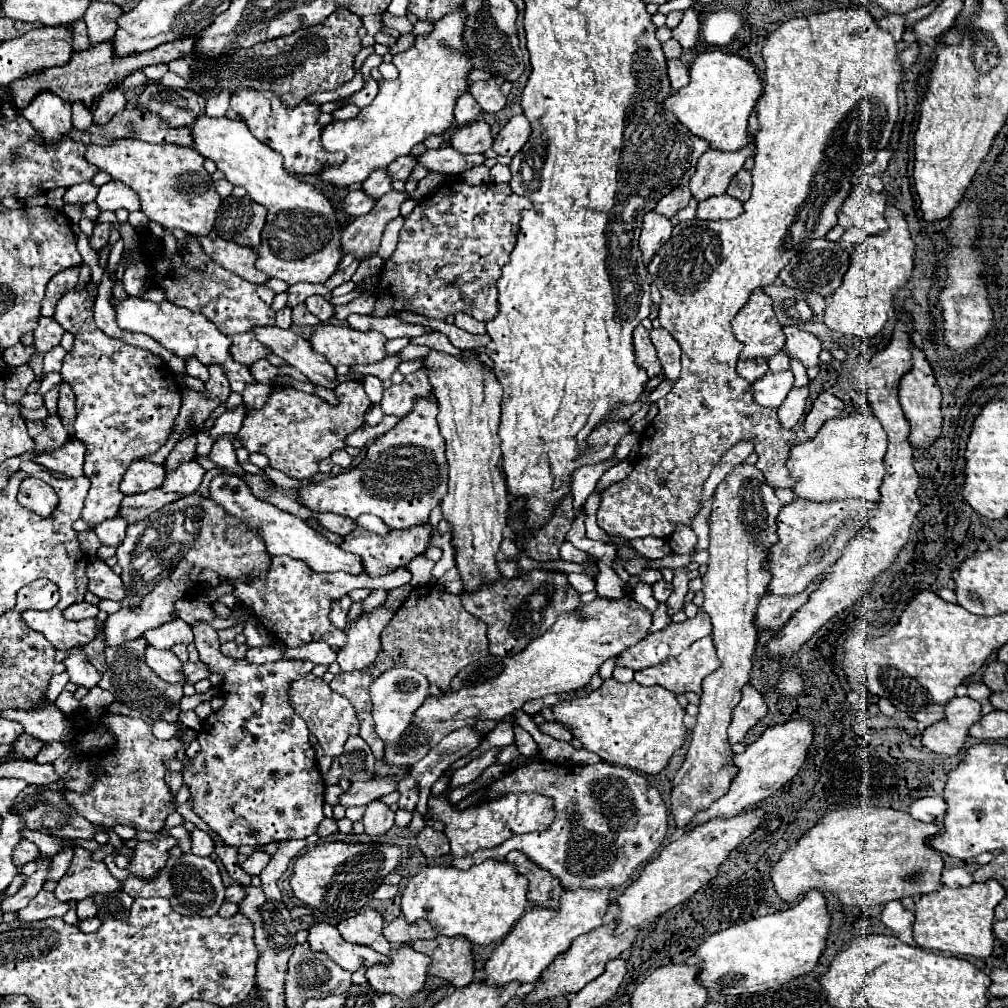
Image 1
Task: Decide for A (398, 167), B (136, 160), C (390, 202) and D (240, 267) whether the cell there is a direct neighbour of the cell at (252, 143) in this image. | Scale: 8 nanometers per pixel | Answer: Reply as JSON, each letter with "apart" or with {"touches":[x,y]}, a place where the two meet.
{"A":"apart","B":{"touches":[198,152]},"C":{"touches":[340,242]},"D":{"touches":[257,267]}}

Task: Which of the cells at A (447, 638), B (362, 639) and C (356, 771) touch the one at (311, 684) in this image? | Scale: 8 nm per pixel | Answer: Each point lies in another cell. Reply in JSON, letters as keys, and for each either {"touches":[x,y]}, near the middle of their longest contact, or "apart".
{"A":{"touches":[350,703]},"B":"apart","C":{"touches":[344,743]}}

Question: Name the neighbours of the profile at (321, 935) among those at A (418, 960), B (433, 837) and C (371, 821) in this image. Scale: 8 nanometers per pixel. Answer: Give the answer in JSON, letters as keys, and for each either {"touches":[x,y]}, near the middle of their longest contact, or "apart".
{"A":{"touches":[379,961]},"B":"apart","C":"apart"}

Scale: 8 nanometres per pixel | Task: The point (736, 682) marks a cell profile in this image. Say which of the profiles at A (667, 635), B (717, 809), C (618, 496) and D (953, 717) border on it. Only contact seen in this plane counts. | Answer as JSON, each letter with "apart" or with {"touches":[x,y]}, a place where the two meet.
{"A":{"touches":[709,618]},"B":{"touches":[721,795]},"C":{"touches":[764,476]},"D":"apart"}

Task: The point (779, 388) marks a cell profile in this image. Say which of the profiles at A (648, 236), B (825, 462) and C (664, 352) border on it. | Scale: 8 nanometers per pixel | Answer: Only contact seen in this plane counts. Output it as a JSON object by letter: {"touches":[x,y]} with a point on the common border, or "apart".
{"A":"apart","B":"apart","C":"apart"}

